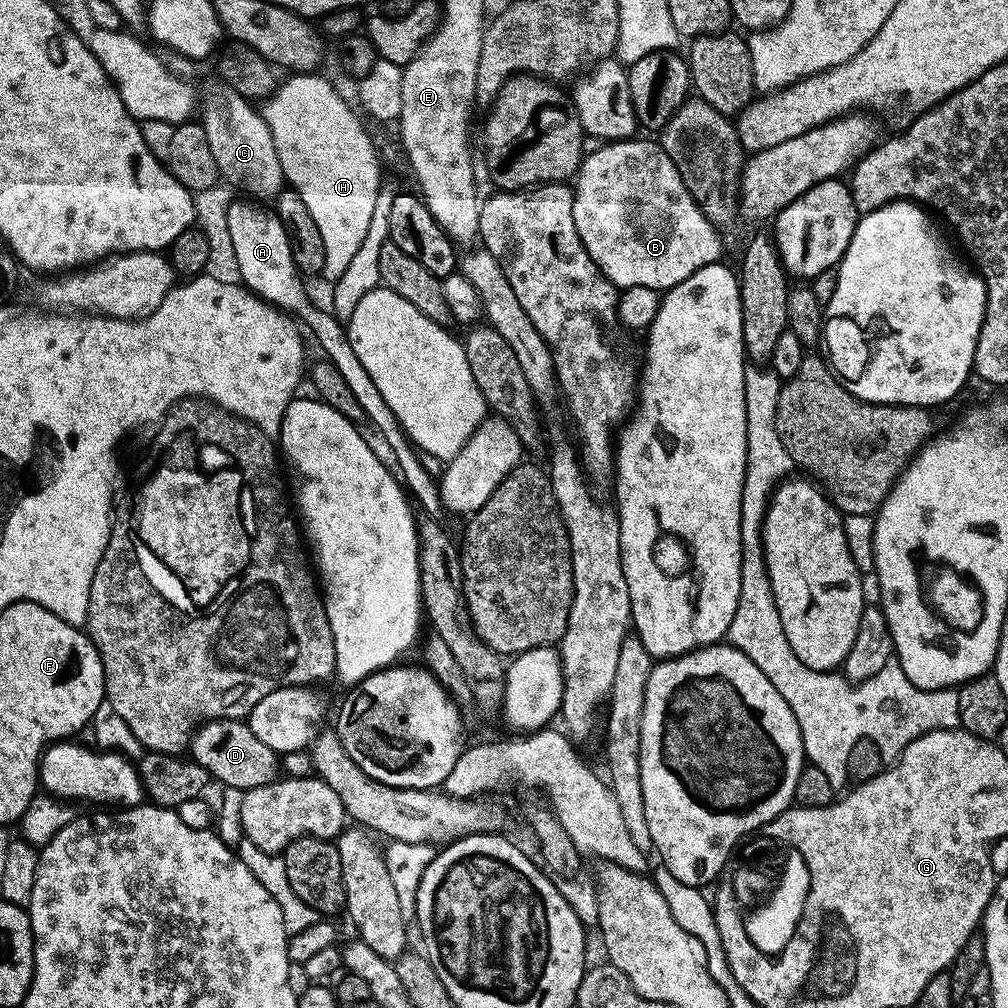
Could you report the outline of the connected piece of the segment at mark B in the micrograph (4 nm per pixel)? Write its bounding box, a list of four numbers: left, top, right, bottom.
[574,139,721,290]

